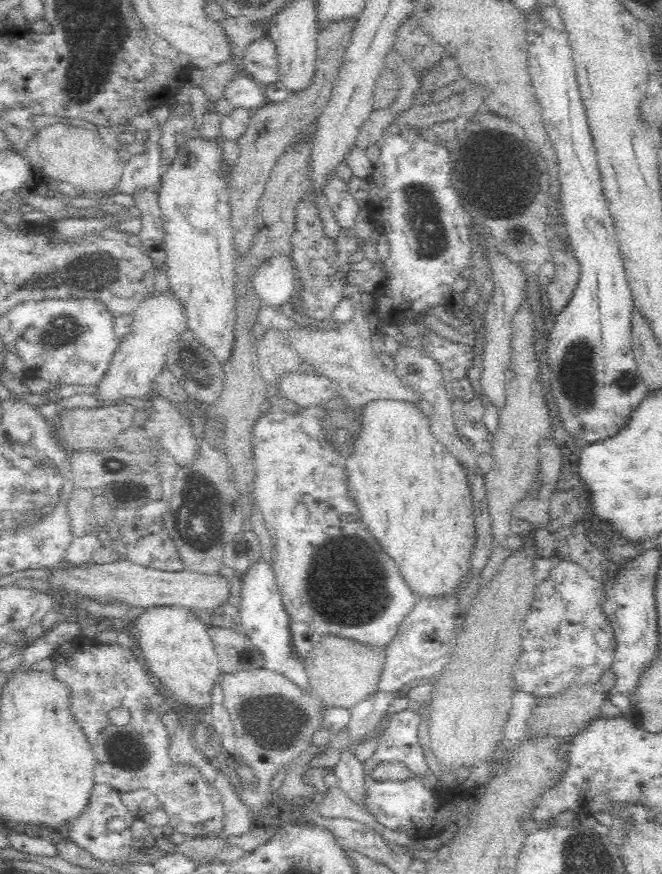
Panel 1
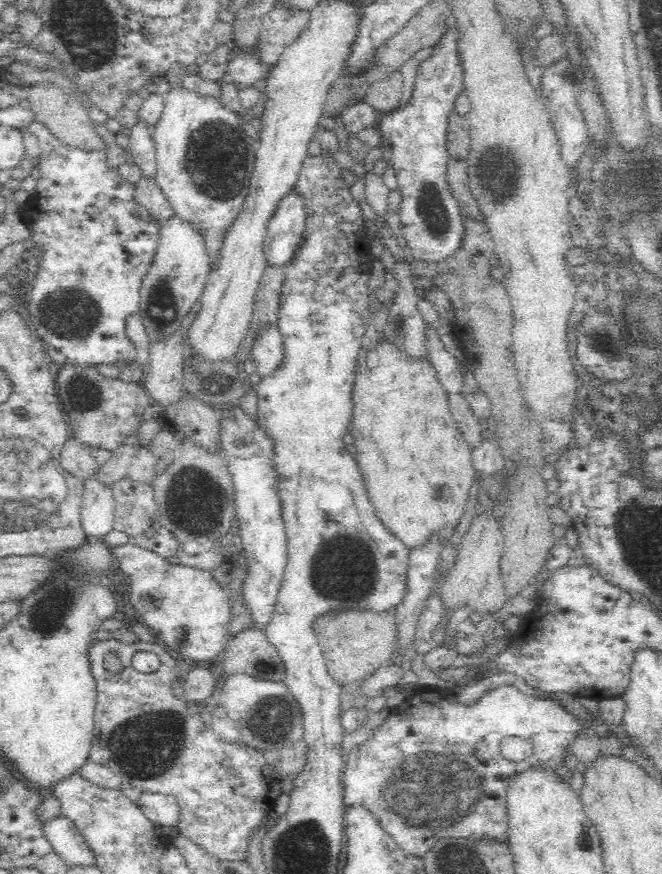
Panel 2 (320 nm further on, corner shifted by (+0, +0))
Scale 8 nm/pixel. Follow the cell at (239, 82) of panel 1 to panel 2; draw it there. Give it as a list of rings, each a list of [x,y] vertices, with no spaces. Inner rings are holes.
[[[237,52],[227,64],[226,81],[237,89],[250,88],[261,78],[265,78],[267,71],[253,52]]]

